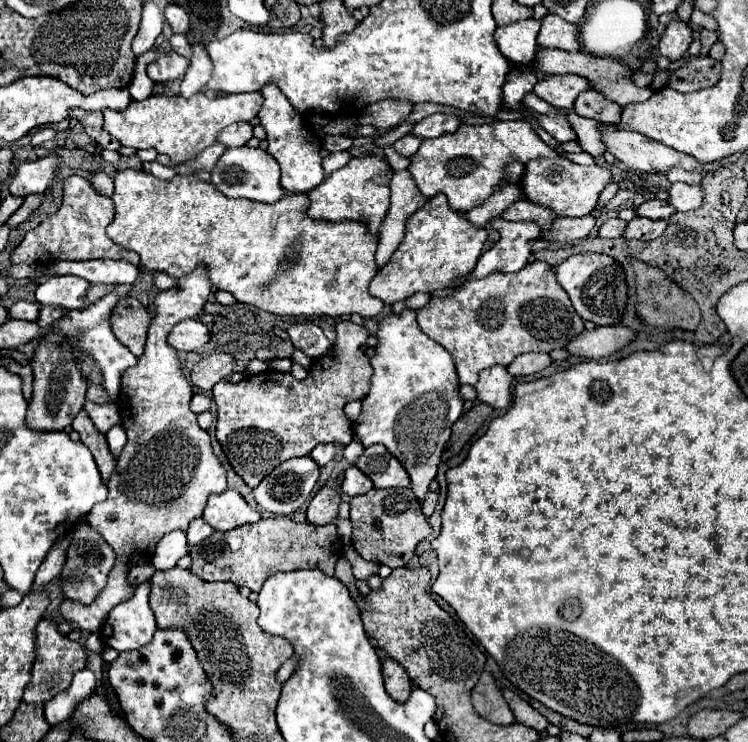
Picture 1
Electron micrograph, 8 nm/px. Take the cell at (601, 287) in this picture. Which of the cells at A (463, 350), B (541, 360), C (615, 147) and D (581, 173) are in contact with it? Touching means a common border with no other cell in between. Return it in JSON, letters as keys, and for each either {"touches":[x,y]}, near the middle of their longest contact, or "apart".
{"A":{"touches":[568,296]},"B":"apart","C":"apart","D":"apart"}

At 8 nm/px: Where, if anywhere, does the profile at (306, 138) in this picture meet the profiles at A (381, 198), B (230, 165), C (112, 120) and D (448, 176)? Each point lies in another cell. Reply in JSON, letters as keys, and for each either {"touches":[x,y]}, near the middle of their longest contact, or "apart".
{"A":{"touches":[318,184]},"B":{"touches":[279,169]},"C":{"touches":[262,103]},"D":"apart"}

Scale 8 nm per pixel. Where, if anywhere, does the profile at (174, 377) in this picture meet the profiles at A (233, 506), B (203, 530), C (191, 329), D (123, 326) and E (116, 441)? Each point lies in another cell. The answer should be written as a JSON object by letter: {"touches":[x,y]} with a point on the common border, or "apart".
{"A":{"touches":[208,498]},"B":{"touches":[191,521]},"C":{"touches":[172,328]},"D":{"touches":[146,337]},"E":{"touches":[126,438]}}

